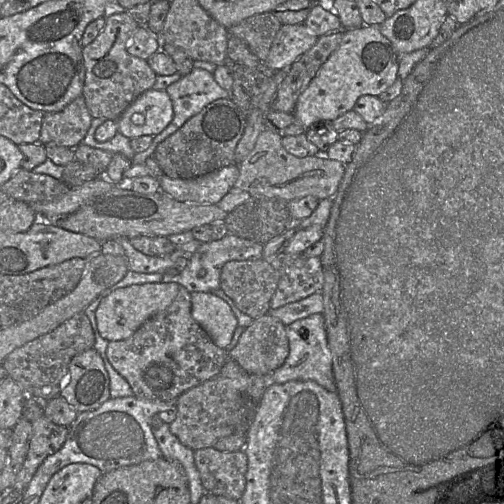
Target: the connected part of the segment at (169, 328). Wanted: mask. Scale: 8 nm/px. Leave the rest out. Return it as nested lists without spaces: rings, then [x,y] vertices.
[[[180,286],[173,302],[162,312],[145,321],[127,339],[110,341],[107,357],[113,368],[130,384],[136,397],[143,400],[175,402],[179,396],[197,385],[217,376],[229,359],[228,351],[219,348],[191,313],[191,292]]]

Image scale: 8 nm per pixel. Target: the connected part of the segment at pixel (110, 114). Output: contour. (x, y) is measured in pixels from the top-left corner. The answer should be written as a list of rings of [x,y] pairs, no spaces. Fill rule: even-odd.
[[[111,9],[99,35],[82,48],[85,80],[82,96],[93,118],[117,120],[124,110],[143,92],[152,89],[157,74],[147,60],[127,52],[127,44],[139,24],[127,12],[128,9]]]

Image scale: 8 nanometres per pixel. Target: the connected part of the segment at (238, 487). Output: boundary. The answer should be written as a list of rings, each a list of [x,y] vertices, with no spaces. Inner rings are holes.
[[[214,447],[194,451],[206,493],[239,500],[244,492],[247,456],[243,450],[224,452]]]

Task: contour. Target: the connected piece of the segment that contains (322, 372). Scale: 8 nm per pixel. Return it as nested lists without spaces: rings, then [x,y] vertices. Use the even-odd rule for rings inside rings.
[[[322,313],[286,326],[289,341],[289,355],[285,362],[270,374],[270,383],[285,383],[292,380],[312,380],[331,392],[336,392],[332,370],[332,356],[328,346],[325,319]]]

